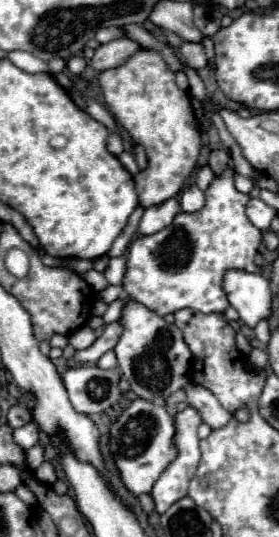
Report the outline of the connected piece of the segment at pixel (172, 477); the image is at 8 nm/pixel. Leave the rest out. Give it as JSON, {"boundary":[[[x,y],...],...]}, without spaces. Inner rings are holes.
{"boundary":[[[188,406],[186,410],[182,410],[182,412],[178,412],[178,414],[174,416],[174,424],[176,424],[176,430],[174,430],[172,442],[174,442],[174,448],[176,448],[178,454],[176,454],[176,458],[168,464],[168,468],[162,472],[162,476],[154,482],[154,488],[152,488],[152,492],[150,492],[152,498],[154,498],[154,504],[156,504],[156,512],[158,512],[158,514],[166,512],[166,508],[170,508],[174,502],[178,502],[180,498],[186,496],[186,492],[188,492],[188,482],[190,482],[190,478],[194,476],[194,472],[196,472],[196,468],[198,468],[198,462],[200,462],[200,458],[202,458],[200,448],[198,448],[200,438],[198,438],[198,434],[196,434],[198,426],[202,424],[198,412],[194,412],[194,408]]]}

